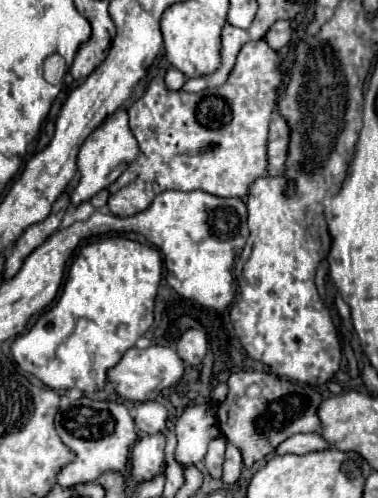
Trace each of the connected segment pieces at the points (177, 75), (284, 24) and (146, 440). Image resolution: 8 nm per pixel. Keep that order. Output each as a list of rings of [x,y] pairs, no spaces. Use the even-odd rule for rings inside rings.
[[[170,68],[168,72],[166,72],[166,86],[170,88],[170,90],[180,90],[182,88],[182,84],[186,82],[186,76],[178,70],[178,68]]]
[[[278,20],[270,26],[270,30],[266,32],[264,40],[268,42],[268,46],[272,50],[280,50],[282,46],[286,46],[290,42],[290,36],[292,36],[292,28],[290,28],[290,22],[288,20]]]
[[[162,434],[144,436],[136,442],[132,450],[132,478],[138,482],[152,480],[156,474],[164,472],[164,446],[166,438]]]

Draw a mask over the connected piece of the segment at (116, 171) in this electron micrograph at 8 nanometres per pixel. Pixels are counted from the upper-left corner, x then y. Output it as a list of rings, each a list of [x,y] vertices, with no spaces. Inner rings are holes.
[[[118,108],[114,114],[110,114],[82,144],[80,154],[78,154],[78,170],[80,178],[78,184],[74,186],[72,194],[72,204],[80,204],[90,200],[94,194],[100,190],[108,188],[126,168],[128,164],[138,156],[138,144],[136,138],[130,132],[128,126],[128,112],[124,108]]]

